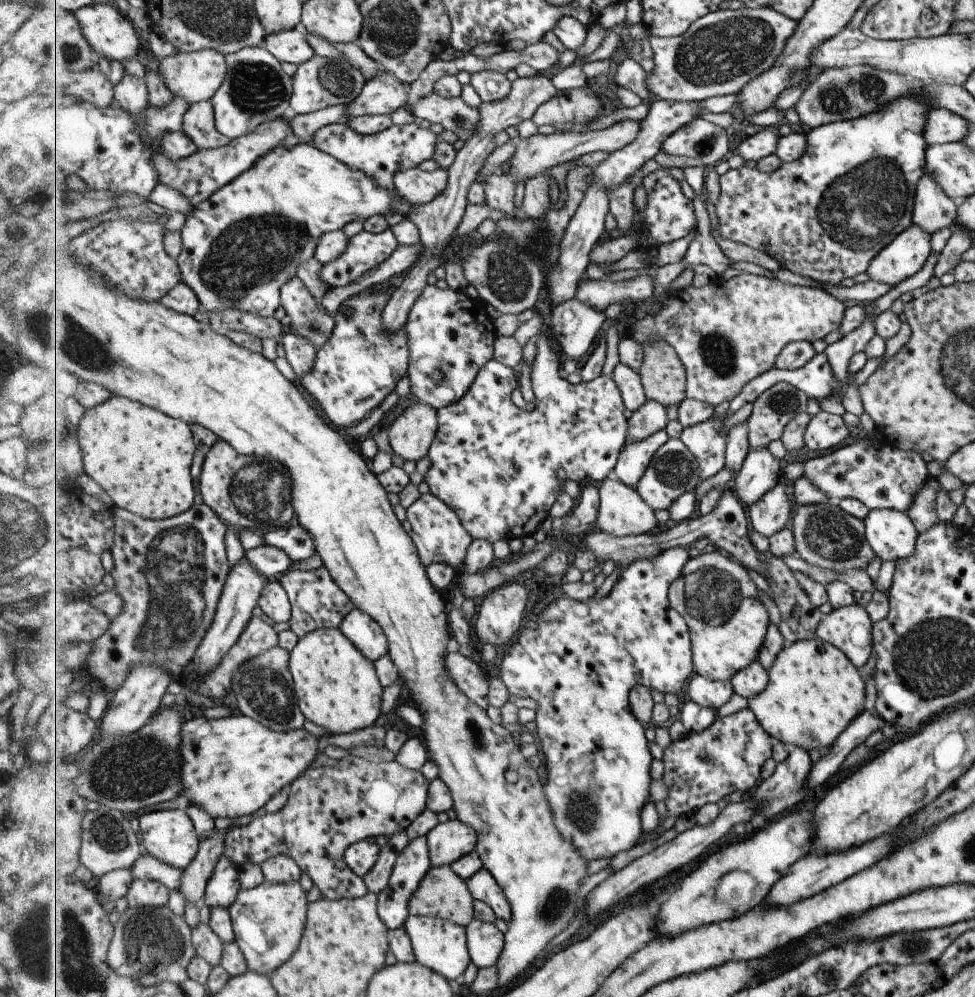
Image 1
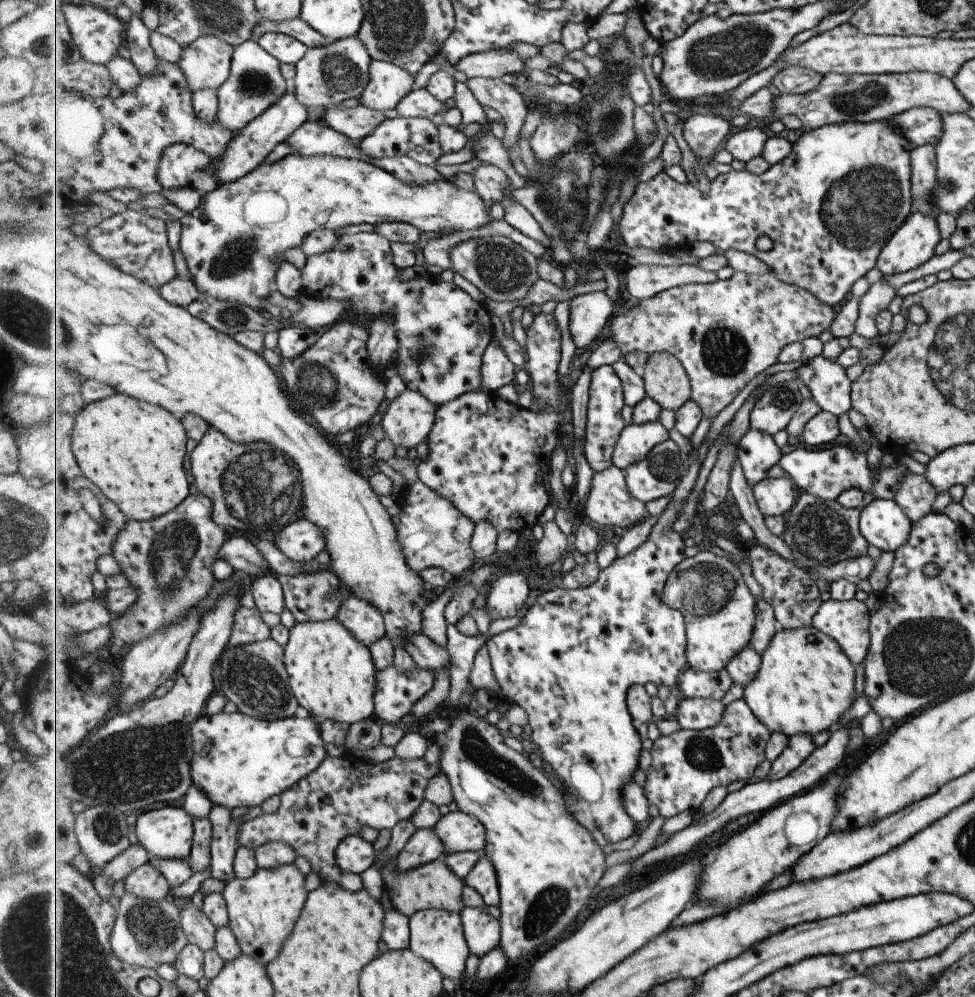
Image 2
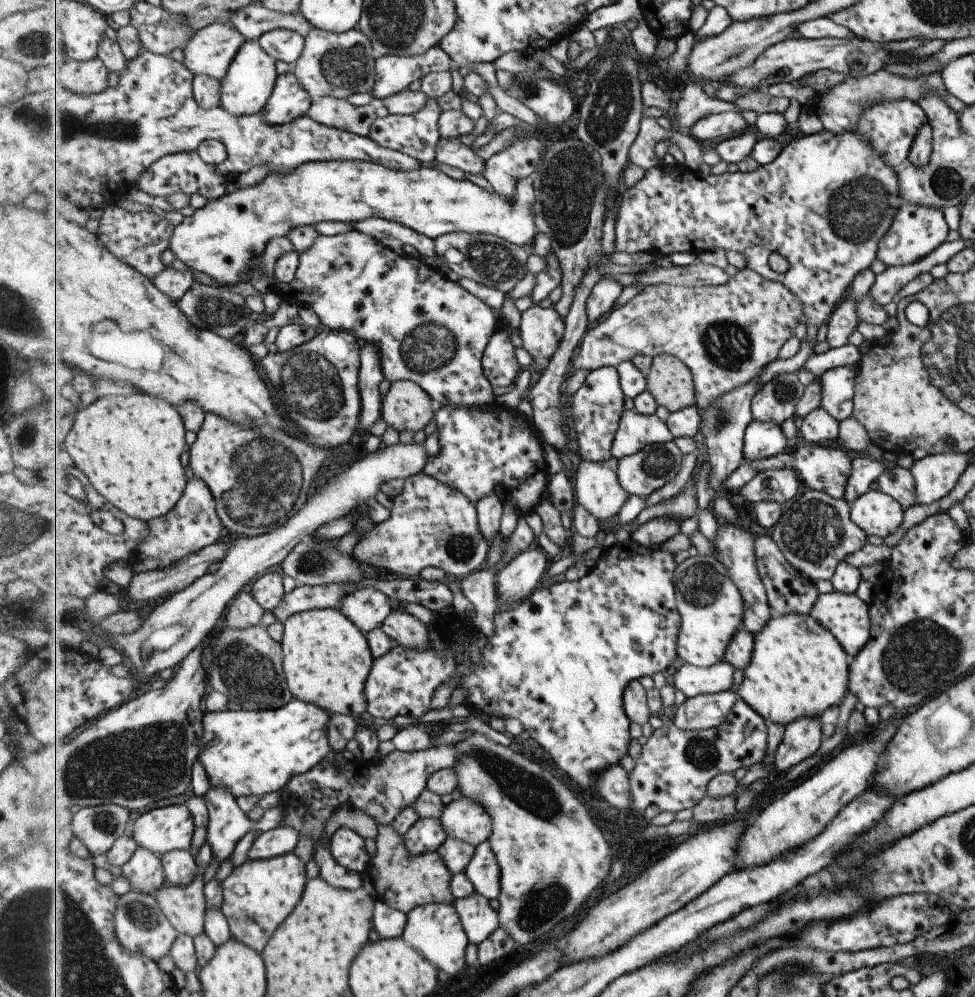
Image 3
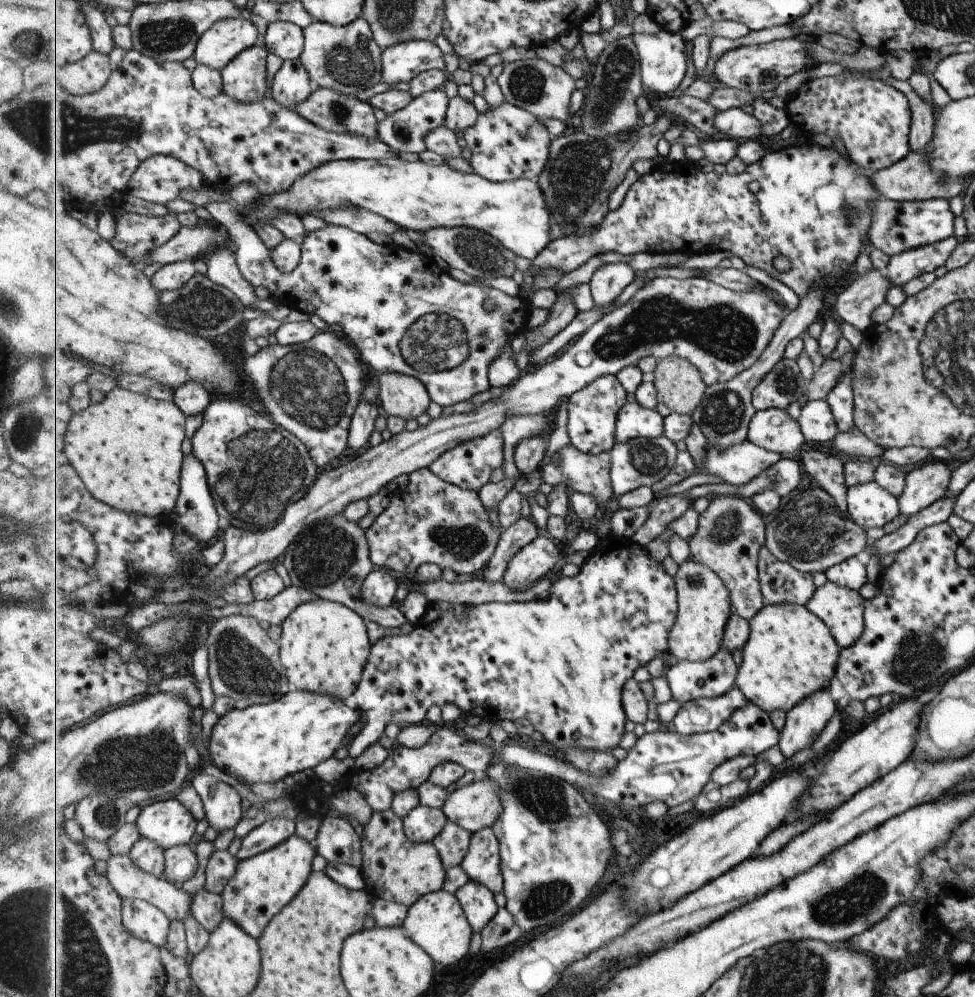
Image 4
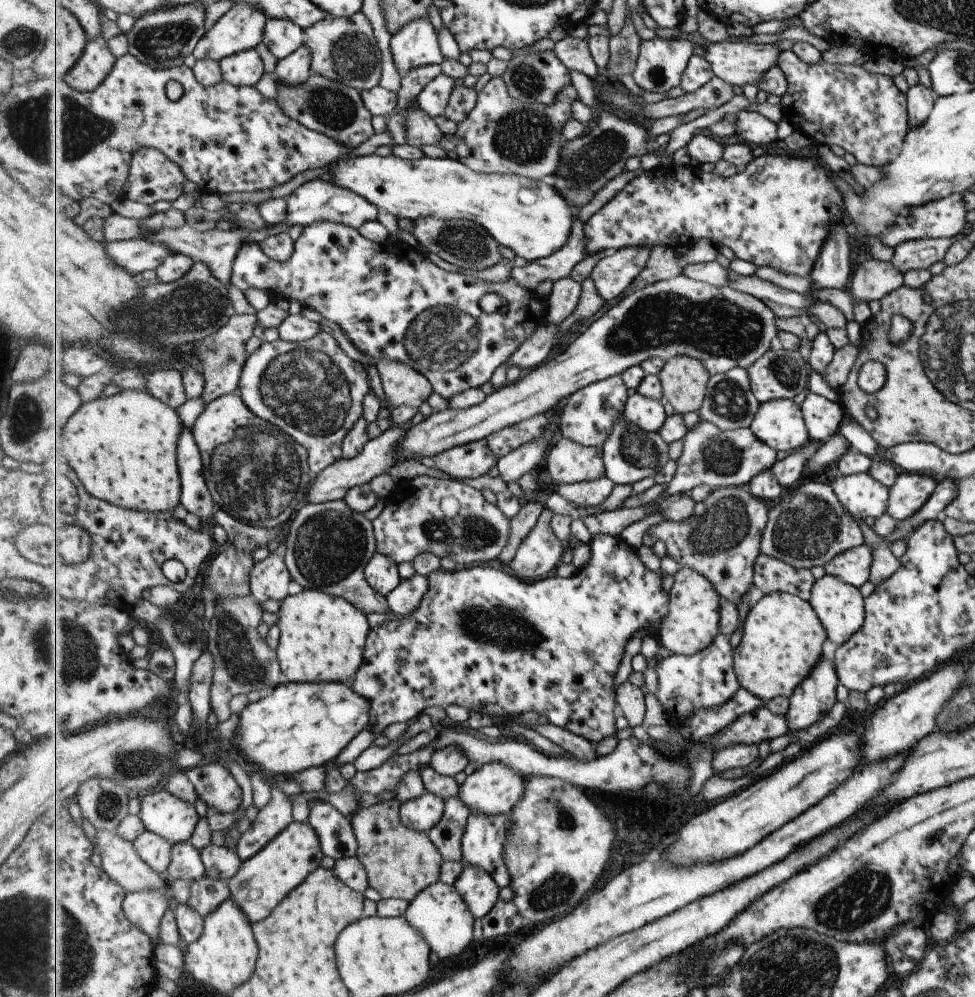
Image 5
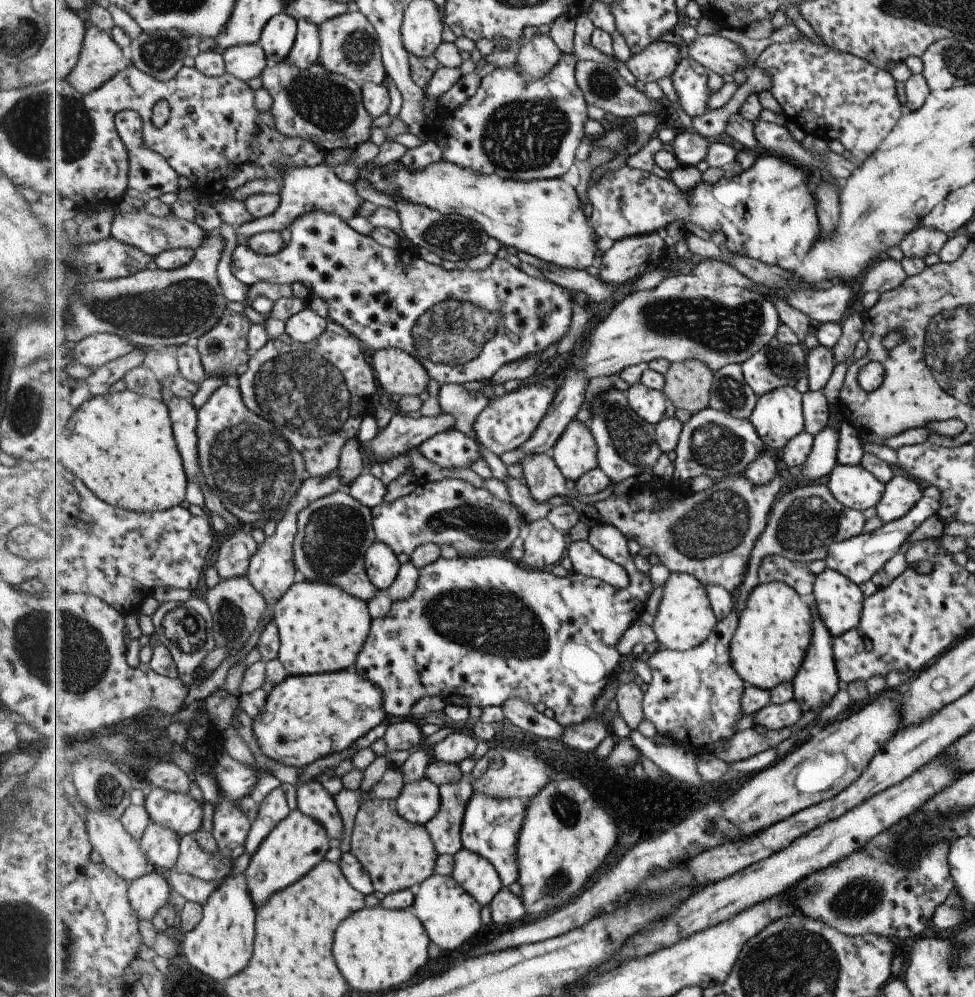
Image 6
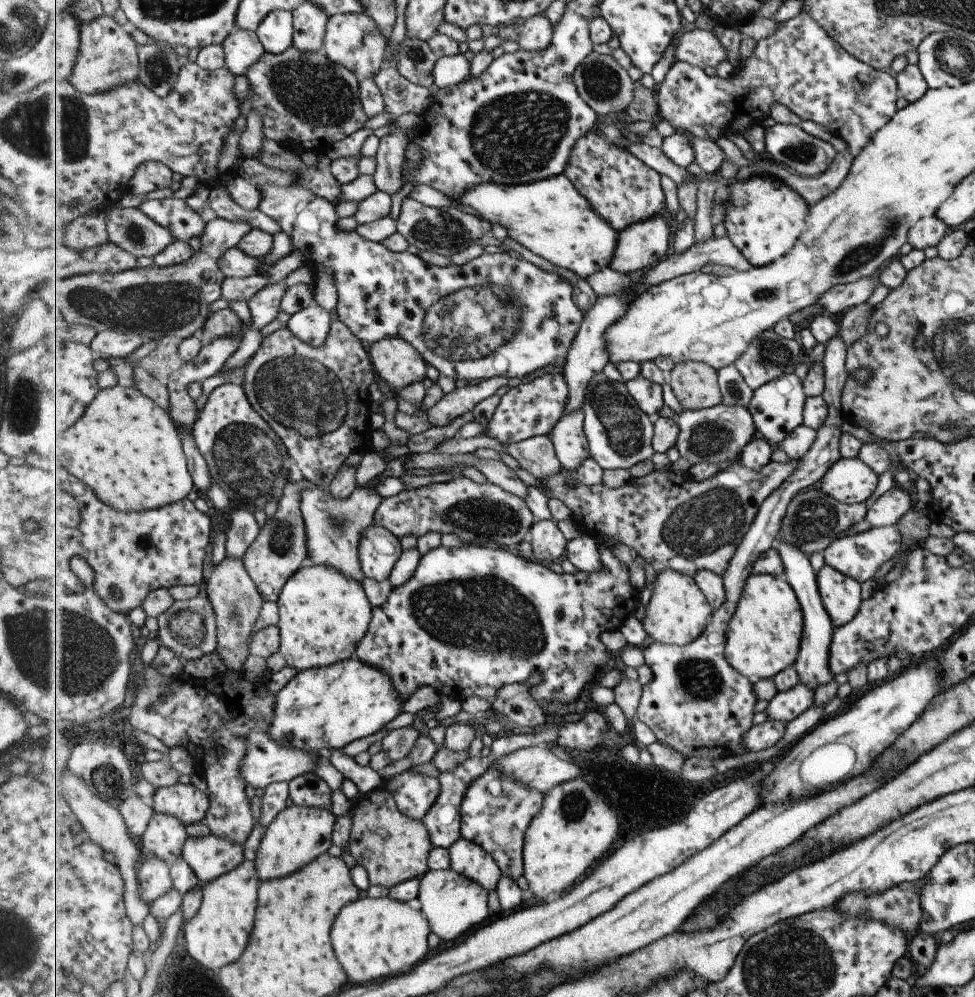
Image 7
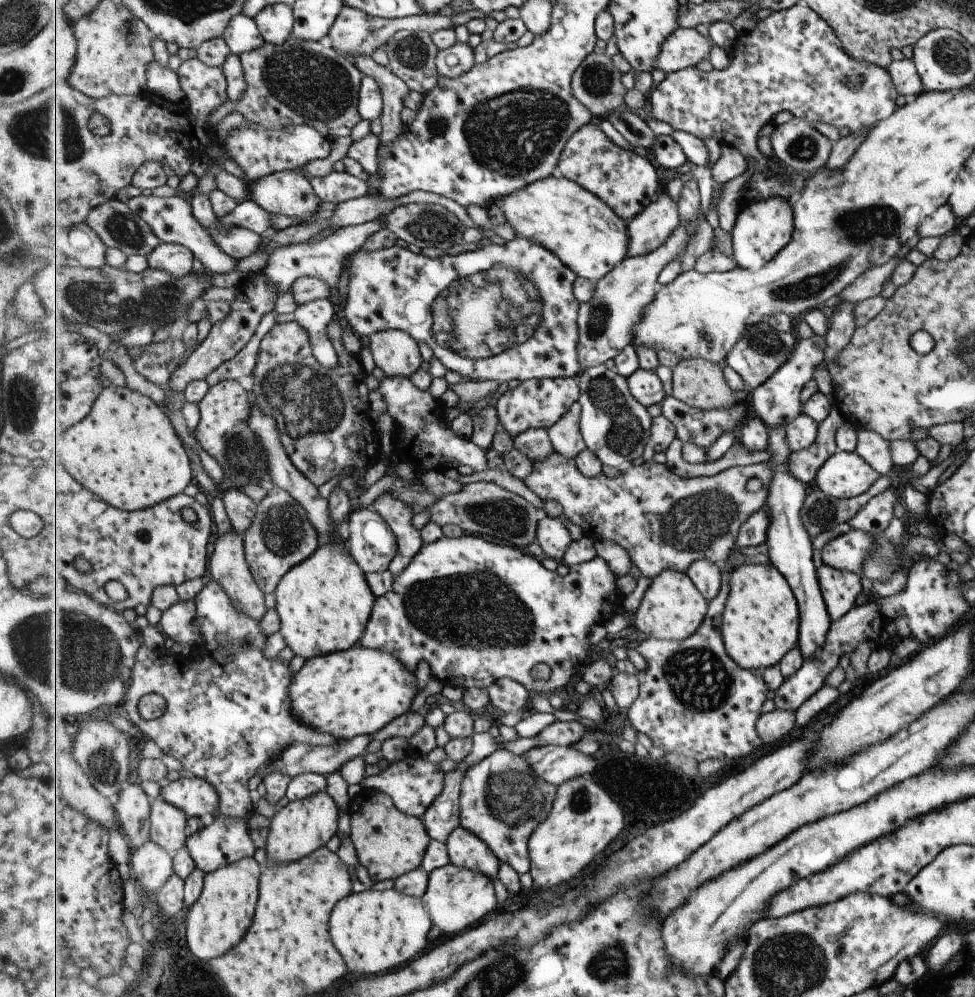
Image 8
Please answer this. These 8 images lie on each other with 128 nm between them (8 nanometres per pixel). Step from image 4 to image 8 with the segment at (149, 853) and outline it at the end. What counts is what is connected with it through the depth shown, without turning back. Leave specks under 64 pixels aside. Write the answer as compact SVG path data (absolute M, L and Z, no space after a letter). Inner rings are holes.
M160 797L152 805L150 840L176 855L188 842L189 819L183 810Z

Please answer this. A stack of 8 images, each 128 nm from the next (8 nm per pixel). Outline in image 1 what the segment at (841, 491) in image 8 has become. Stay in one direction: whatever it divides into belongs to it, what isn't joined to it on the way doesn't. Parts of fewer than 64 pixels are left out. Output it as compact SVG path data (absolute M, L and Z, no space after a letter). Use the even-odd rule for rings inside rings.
M869 508L868 514L862 519L864 524L864 536L867 540L867 544L871 546L874 554L880 559L880 561L897 561L898 559L905 559L913 553L917 532L913 527L913 524L908 520L908 517L903 511L897 511L894 509L881 509L881 508Z

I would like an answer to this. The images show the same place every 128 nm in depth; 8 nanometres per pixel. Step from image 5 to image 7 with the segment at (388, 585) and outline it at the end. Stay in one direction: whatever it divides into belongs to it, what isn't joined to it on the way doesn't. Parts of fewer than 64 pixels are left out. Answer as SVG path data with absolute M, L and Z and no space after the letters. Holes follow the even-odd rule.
M381 525L369 526L363 532L359 558L367 578L385 582L390 580L397 562L403 554L401 539Z

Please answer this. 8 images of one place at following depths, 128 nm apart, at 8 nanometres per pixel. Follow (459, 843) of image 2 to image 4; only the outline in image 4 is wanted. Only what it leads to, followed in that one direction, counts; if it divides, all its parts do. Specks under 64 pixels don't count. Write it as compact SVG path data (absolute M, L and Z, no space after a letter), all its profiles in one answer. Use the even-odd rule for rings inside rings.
M489 776L478 778L472 784L454 790L442 809L448 820L477 834L493 827L504 811L501 786Z

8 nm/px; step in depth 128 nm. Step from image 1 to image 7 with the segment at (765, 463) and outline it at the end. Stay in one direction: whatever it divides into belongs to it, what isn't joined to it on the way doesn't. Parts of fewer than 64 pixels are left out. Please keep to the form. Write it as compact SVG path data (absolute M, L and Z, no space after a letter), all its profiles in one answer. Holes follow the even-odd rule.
M785 374L755 390L755 396L748 406L754 416L757 433L775 447L778 447L795 428L804 424L804 406L808 396L804 391L804 380L797 374Z

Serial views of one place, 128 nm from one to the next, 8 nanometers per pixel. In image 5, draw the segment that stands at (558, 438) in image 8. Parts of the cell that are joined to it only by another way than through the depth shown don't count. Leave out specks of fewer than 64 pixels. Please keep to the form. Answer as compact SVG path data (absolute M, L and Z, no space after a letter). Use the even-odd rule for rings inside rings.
M562 437L549 450L546 470L555 485L588 483L605 478L604 448L587 448Z

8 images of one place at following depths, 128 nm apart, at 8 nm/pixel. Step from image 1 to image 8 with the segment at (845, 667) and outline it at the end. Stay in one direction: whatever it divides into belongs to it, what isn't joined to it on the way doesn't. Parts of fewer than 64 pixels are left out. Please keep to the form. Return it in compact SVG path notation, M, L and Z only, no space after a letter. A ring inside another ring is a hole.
M741 565L731 572L731 594L723 614L729 656L745 670L776 667L800 643L800 605L792 585L775 565Z

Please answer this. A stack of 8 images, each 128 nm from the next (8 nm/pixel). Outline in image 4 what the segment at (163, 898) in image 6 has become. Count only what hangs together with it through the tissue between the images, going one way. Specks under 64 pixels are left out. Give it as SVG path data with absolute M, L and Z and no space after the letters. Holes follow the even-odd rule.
M123 899L123 924L133 936L152 942L157 948L166 946L169 932L171 932L171 920L154 904L145 899Z

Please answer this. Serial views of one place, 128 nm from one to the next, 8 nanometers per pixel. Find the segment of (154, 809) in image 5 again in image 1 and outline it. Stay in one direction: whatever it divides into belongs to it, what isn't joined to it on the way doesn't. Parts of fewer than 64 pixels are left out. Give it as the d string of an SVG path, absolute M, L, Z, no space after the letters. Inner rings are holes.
M183 810L149 812L139 818L140 833L148 855L155 856L166 864L187 869L200 852L201 838L193 820Z

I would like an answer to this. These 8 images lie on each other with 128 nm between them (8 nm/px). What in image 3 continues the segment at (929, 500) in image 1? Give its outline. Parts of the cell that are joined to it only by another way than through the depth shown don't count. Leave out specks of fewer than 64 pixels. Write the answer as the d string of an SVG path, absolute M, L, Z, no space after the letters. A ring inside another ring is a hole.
M893 464L892 467L885 469L879 474L877 486L881 493L891 496L905 510L915 504L913 495L913 480L911 479L909 470L900 468Z

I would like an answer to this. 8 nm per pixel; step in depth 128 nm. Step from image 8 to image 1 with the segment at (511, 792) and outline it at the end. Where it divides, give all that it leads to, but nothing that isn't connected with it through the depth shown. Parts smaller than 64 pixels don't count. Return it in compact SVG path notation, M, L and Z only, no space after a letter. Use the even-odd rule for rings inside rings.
M486 867L481 868L468 881L468 888L473 898L485 902L498 918L505 922L512 920L512 905L499 887L496 878Z

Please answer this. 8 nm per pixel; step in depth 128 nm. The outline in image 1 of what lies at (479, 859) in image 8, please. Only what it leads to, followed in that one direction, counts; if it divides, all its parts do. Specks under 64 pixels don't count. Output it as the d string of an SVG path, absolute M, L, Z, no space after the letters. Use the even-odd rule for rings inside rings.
M475 918L467 927L468 946L472 962L478 969L498 965L505 947L505 936L493 923Z

